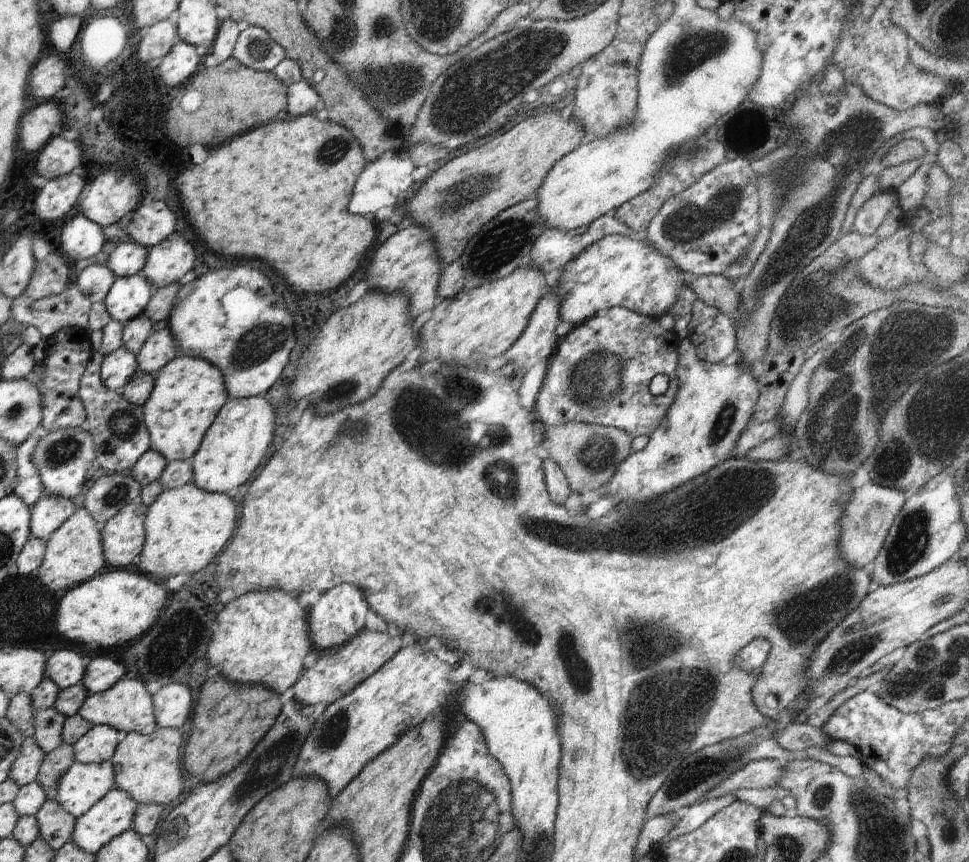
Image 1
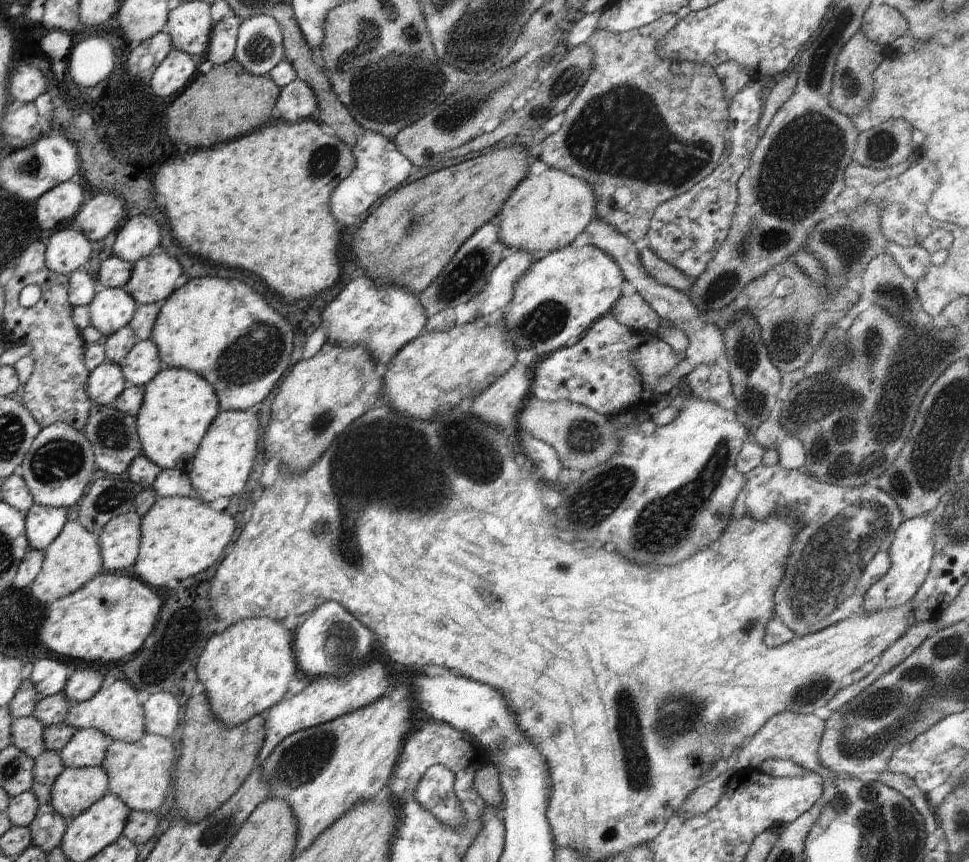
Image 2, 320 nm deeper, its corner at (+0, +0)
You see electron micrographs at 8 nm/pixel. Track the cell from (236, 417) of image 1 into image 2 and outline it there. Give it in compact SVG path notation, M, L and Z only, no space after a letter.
M256 410L220 411L210 424L187 471L196 497L206 503L216 499L232 499L242 494L252 472L258 452L258 420Z

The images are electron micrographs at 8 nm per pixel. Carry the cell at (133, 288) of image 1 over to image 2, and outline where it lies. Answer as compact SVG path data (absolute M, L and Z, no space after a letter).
M100 288L91 304L90 323L103 336L110 337L130 324L138 302L121 288Z

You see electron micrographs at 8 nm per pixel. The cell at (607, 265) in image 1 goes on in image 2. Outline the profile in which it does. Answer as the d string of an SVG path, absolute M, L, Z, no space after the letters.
M571 244L562 250L550 252L548 256L534 262L532 268L528 268L526 274L514 286L514 298L510 302L510 308L503 314L504 324L508 326L508 341L512 342L518 351L534 350L538 357L574 345L582 339L590 326L597 319L607 315L623 296L621 288L625 280L618 262L615 262L610 254L592 244Z

